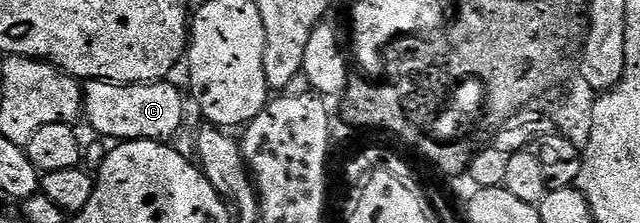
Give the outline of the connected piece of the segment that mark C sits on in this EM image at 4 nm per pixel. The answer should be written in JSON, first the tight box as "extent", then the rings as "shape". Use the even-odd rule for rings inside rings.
{"extent":[83,80,183,142],"shape":[[[170,80],[149,85],[114,85],[111,81],[87,81],[83,89],[85,121],[100,138],[116,137],[116,142],[170,142],[183,125],[183,93]]]}

